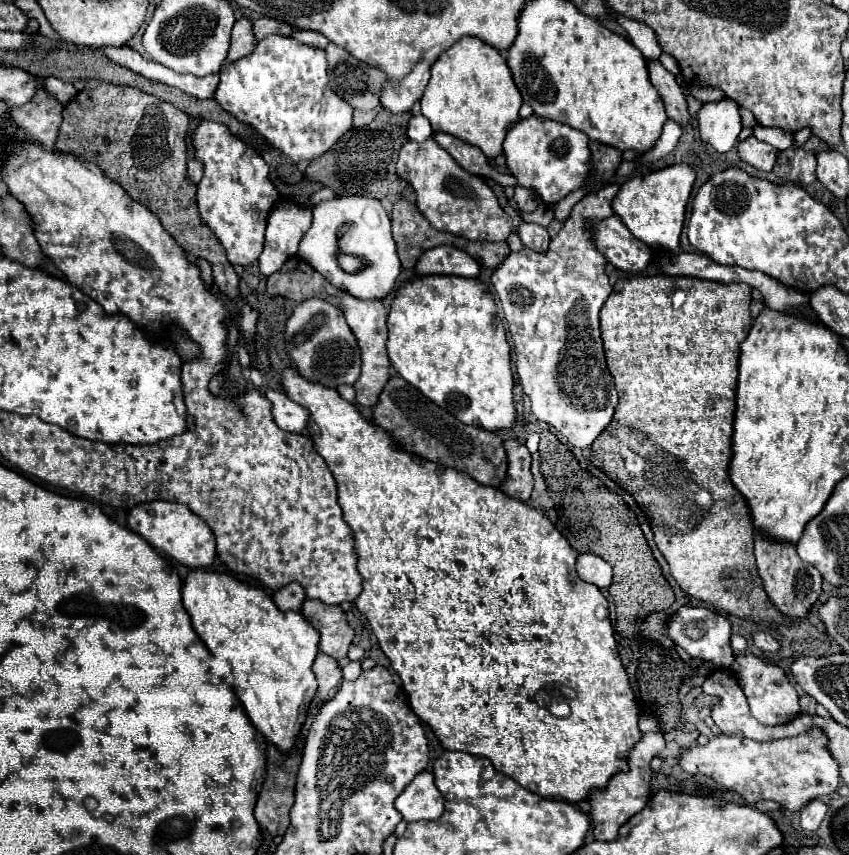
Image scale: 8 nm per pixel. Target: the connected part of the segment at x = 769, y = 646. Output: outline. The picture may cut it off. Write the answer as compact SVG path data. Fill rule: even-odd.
M757 632L755 636L753 636L753 640L755 640L755 644L761 648L761 650L767 650L767 652L777 652L781 646L779 646L779 642L771 636L771 634L767 634L767 632Z

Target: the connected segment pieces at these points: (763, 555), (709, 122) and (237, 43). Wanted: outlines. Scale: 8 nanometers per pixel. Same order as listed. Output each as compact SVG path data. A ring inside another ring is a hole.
M755 536L755 558L757 558L757 572L763 580L763 588L773 602L773 606L793 618L805 618L807 612L813 610L819 594L821 594L821 584L823 578L815 566L809 566L801 562L801 558L795 552L793 544L787 542L769 542L769 538Z
M731 98L719 102L707 102L697 114L701 138L711 144L717 152L729 152L741 132L739 104Z
M247 18L237 20L233 30L231 30L231 48L229 48L229 54L227 54L227 62L235 62L235 60L251 54L255 44L257 44L257 40L253 36L251 22Z

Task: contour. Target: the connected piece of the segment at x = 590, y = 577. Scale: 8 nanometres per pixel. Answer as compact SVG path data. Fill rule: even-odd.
M581 554L577 558L577 574L581 580L591 582L599 588L609 588L611 576L613 576L611 566L595 554Z

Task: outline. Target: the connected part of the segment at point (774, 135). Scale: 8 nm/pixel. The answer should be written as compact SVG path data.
M755 126L753 130L761 142L767 142L777 150L787 150L795 144L793 132L789 130L779 130L779 128L769 128L769 126Z

